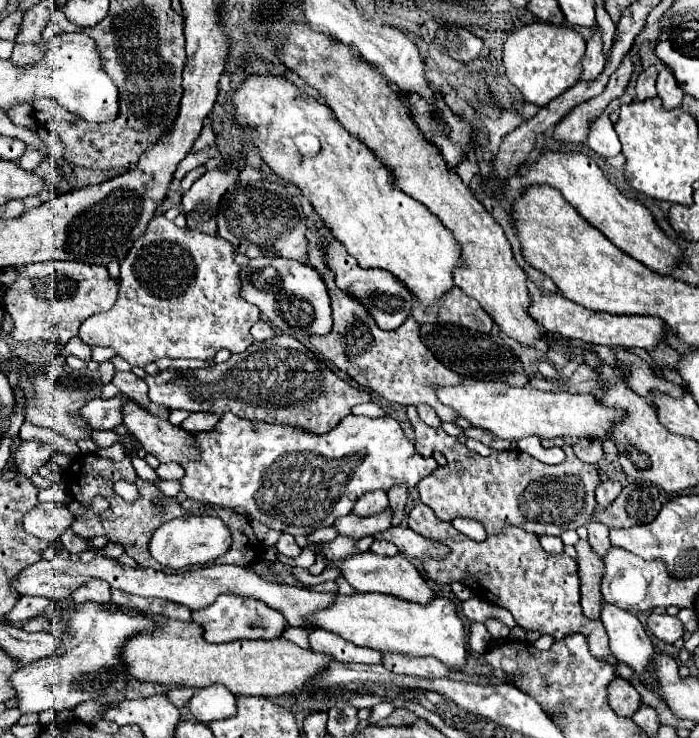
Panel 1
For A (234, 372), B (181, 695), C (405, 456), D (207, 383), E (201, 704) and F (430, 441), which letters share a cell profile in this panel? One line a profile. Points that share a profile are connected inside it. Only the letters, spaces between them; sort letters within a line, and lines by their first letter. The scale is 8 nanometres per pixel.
A D
B
C
E
F

